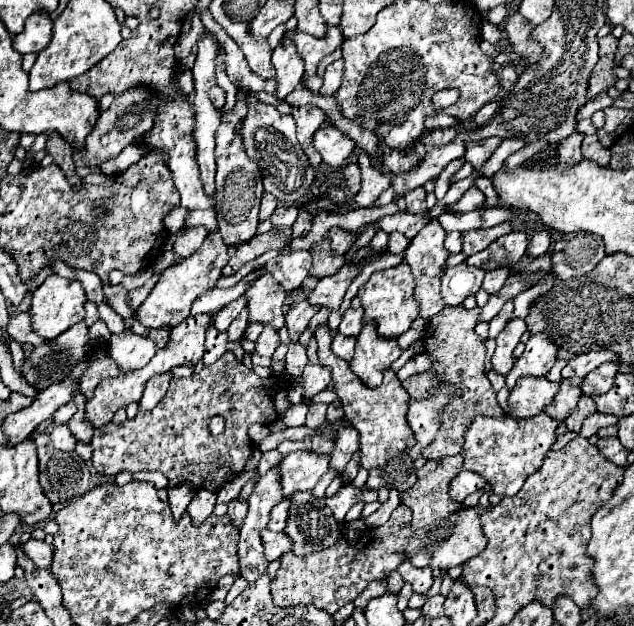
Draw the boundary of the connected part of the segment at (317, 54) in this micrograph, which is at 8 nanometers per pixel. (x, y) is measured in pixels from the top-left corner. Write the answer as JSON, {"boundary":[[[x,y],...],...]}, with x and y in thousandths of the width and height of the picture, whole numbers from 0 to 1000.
{"boundary":[[[519,43],[519,53],[513,59],[491,59],[472,50],[459,50],[459,65],[481,97],[481,139],[491,145],[503,145],[509,126],[497,120],[497,110],[509,91],[522,88],[544,65],[538,43]]]}

